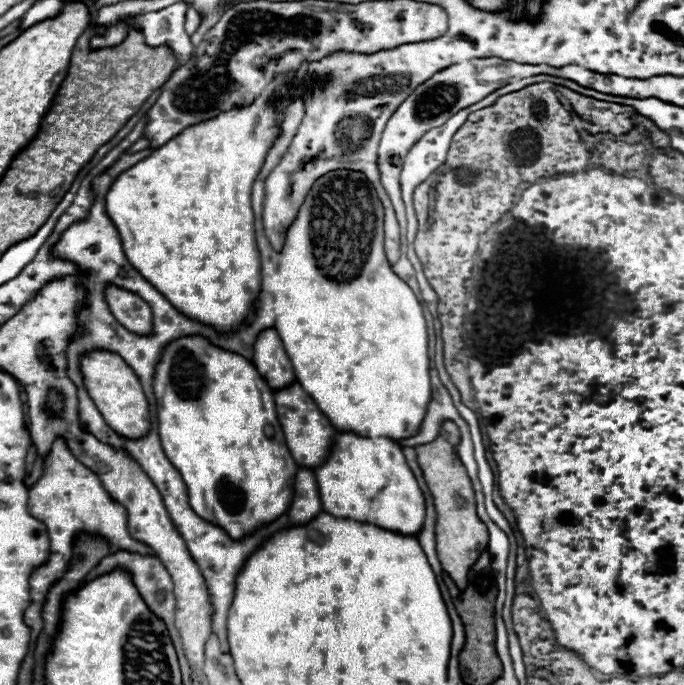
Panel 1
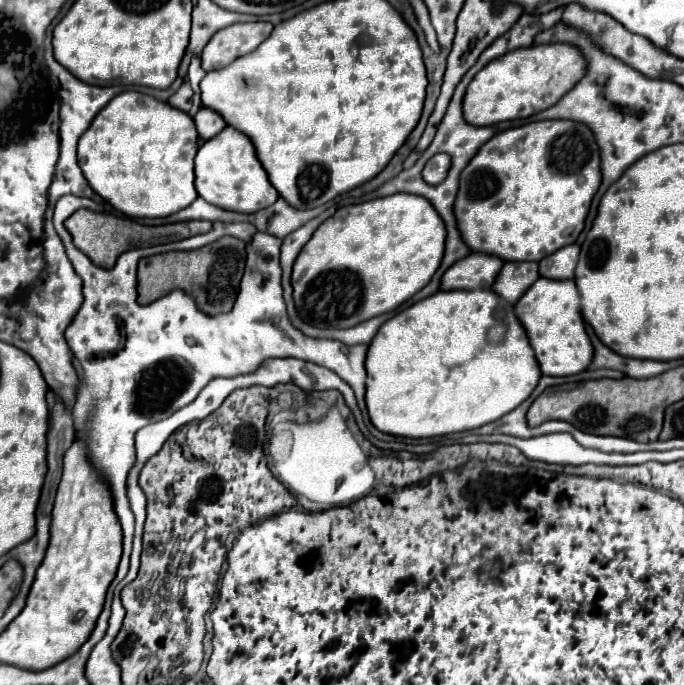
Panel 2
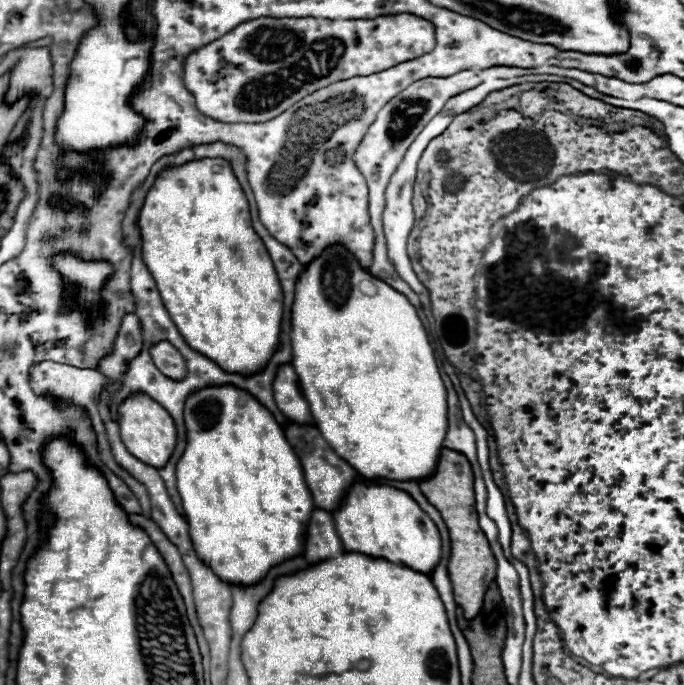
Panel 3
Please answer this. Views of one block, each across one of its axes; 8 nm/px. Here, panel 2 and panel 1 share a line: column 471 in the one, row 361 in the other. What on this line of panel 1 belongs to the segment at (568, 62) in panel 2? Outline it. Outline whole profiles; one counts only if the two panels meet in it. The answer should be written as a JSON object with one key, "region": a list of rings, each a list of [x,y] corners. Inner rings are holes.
{"region":[[[104,350],[92,352],[82,360],[82,370],[84,370],[84,384],[88,386],[88,394],[96,402],[96,408],[104,414],[104,420],[108,422],[108,426],[112,426],[112,430],[116,430],[124,438],[134,438],[134,440],[150,432],[152,422],[142,384],[138,382],[138,376],[132,372],[132,368],[126,366],[126,362],[120,356]]]}

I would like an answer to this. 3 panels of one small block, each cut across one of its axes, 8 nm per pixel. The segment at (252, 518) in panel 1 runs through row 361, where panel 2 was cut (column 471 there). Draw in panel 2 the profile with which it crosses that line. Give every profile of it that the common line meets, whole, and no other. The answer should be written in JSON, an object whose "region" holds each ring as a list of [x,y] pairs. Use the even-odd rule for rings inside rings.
{"region":[[[540,120],[540,122],[528,122],[518,128],[508,128],[504,132],[498,132],[492,140],[488,140],[488,144],[484,144],[484,148],[480,148],[480,152],[468,162],[468,166],[460,174],[460,190],[458,190],[458,198],[456,198],[456,218],[460,220],[460,232],[464,232],[464,240],[468,240],[468,246],[474,252],[494,254],[494,256],[502,258],[504,262],[510,262],[510,260],[512,262],[522,262],[522,260],[540,262],[544,256],[560,250],[562,246],[576,242],[576,238],[584,230],[584,222],[586,222],[592,198],[600,188],[600,182],[602,182],[600,148],[596,144],[594,132],[586,124],[580,124],[574,120]]]}

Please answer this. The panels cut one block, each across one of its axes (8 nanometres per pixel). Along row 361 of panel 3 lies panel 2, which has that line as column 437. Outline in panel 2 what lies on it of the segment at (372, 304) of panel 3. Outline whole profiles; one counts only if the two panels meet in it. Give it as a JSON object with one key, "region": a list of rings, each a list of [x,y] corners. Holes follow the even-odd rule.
{"region":[[[476,288],[476,290],[442,290],[436,292],[412,306],[408,306],[406,310],[398,312],[396,316],[392,316],[390,320],[386,320],[382,324],[382,328],[378,330],[378,334],[374,336],[374,340],[370,342],[368,348],[368,356],[366,356],[366,370],[368,370],[368,378],[366,378],[366,406],[368,406],[368,416],[372,420],[372,424],[386,434],[394,434],[394,436],[408,436],[408,438],[432,438],[432,436],[444,436],[444,434],[452,434],[452,432],[464,432],[464,430],[472,430],[484,424],[490,424],[498,418],[502,418],[504,414],[512,412],[516,406],[520,406],[538,386],[538,380],[542,378],[540,372],[540,364],[536,360],[534,350],[530,348],[528,342],[528,334],[524,330],[524,326],[520,324],[516,312],[514,312],[514,304],[504,300],[502,296],[498,296],[494,290],[486,290],[486,288]],[[492,326],[506,326],[506,334],[502,338],[502,342],[498,342],[498,346],[494,342],[488,340],[488,330]]]}

